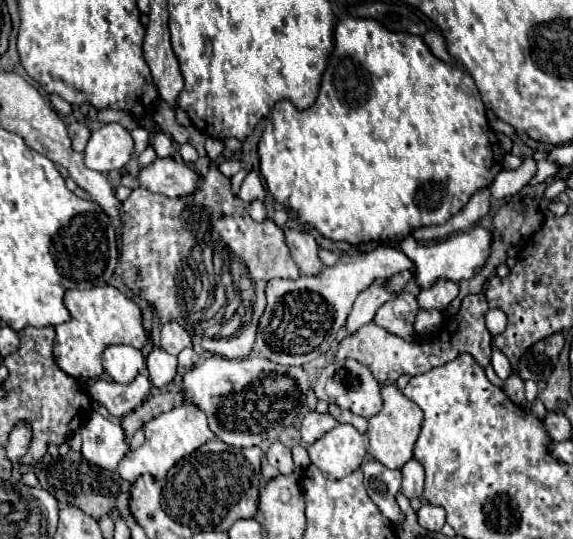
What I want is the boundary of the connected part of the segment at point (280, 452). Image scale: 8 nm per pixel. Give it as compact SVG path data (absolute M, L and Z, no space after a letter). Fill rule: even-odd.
M273 442L265 456L267 456L267 462L269 462L273 468L277 468L281 474L291 474L291 472L293 472L291 448L287 448L285 444Z

